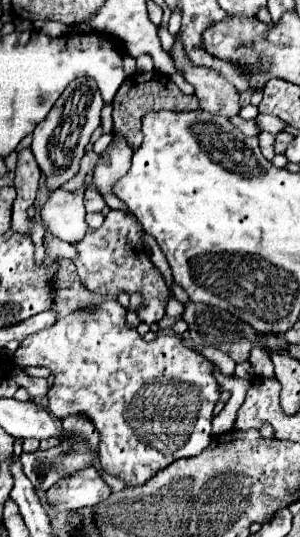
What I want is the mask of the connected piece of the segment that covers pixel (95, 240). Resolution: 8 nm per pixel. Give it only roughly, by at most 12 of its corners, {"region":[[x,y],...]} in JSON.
{"region":[[122,210],[74,246],[88,290],[140,292],[140,322],[162,320],[170,292]]}

